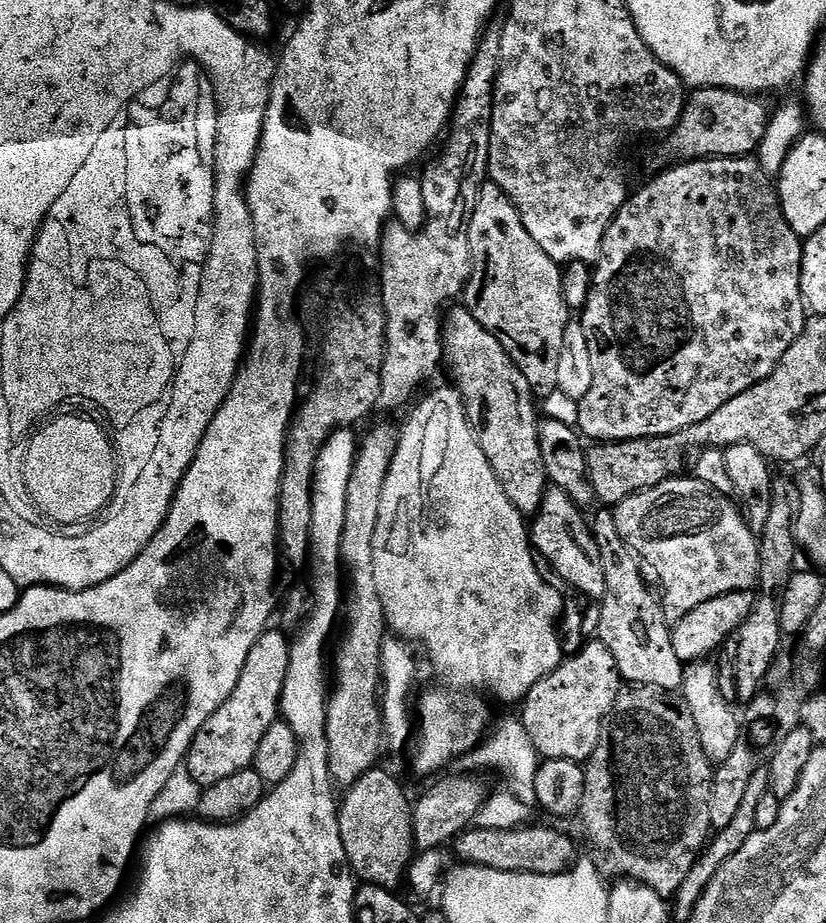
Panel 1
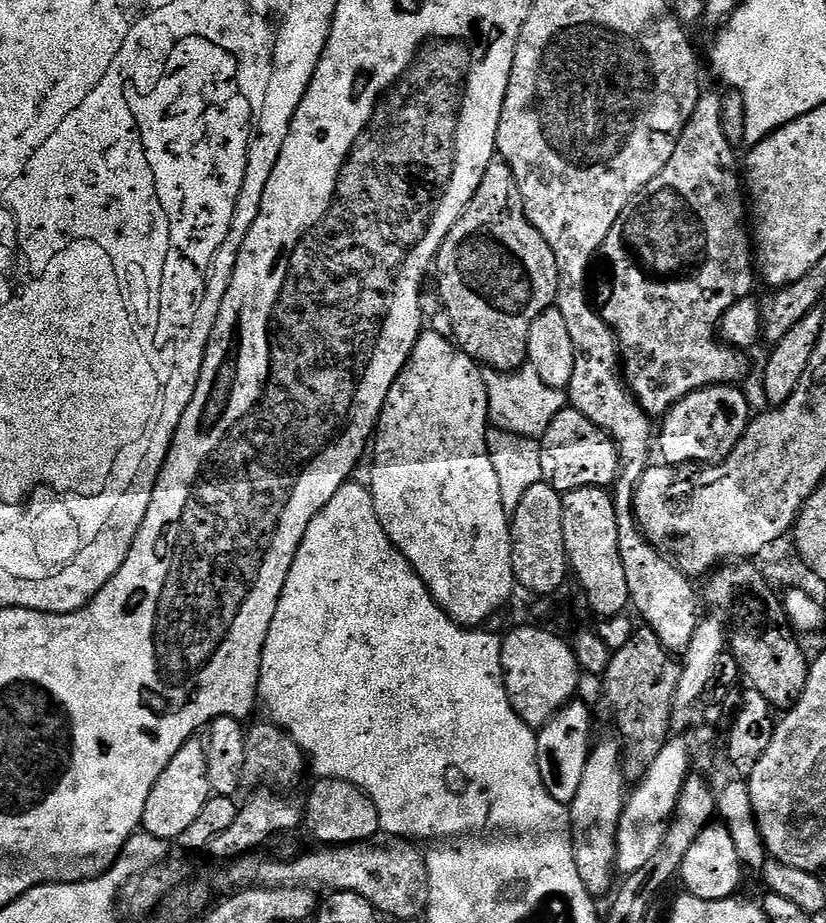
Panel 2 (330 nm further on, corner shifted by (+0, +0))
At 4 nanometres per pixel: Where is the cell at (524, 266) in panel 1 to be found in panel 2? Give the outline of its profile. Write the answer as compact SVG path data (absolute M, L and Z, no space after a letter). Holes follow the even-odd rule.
M494 158L486 166L474 198L442 242L435 276L456 347L494 372L525 367L530 326L556 302L558 262L550 242L526 218L518 182L504 160Z

